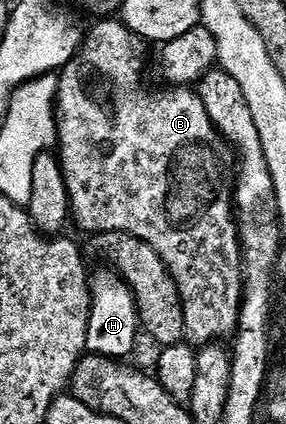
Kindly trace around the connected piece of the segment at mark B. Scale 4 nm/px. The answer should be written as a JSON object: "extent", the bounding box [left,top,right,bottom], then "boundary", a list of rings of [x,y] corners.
{"extent":[56,19,244,347],"boundary":[[[100,19],[95,22],[96,26],[91,30],[87,30],[84,38],[84,44],[81,45],[79,54],[72,62],[63,69],[59,70],[58,76],[60,86],[58,87],[58,95],[56,96],[56,136],[58,138],[58,156],[60,158],[60,166],[64,172],[66,179],[66,187],[70,195],[70,203],[72,204],[71,216],[88,232],[88,235],[97,233],[129,233],[138,239],[142,239],[146,243],[150,243],[150,247],[154,247],[154,251],[158,251],[160,258],[166,263],[166,267],[170,271],[170,275],[176,280],[176,285],[180,289],[180,298],[184,304],[184,341],[193,347],[203,347],[219,342],[220,337],[231,338],[236,332],[236,324],[240,322],[240,299],[244,292],[244,275],[242,272],[242,254],[240,252],[240,239],[238,236],[238,222],[234,216],[234,170],[238,165],[238,157],[231,145],[224,140],[223,135],[214,127],[214,123],[210,119],[210,115],[206,113],[206,107],[202,105],[202,99],[199,92],[193,91],[188,87],[163,87],[164,89],[144,89],[144,60],[148,57],[149,46],[138,35],[134,35],[134,31],[126,28],[123,20],[120,19]]]}

